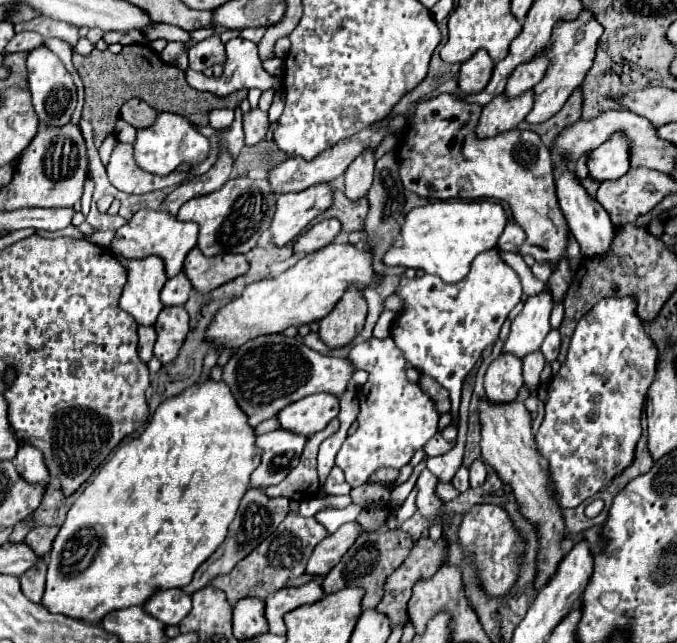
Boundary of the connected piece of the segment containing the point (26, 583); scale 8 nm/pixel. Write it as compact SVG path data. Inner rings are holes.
M39 563L35 569L29 569L27 573L23 573L19 577L21 581L21 591L29 601L41 603L43 593L45 593L45 573L47 573L47 565Z

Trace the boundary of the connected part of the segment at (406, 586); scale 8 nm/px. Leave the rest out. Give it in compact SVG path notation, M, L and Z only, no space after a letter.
M421 537L419 541L415 541L415 545L413 545L409 557L403 561L403 565L397 567L397 569L387 577L387 581L385 581L385 585L383 585L383 599L379 601L379 605L377 605L375 609L377 609L379 613L383 613L385 617L389 617L391 627L397 627L397 625L405 627L405 625L407 625L407 621L409 621L409 617L407 617L407 601L409 601L409 597L411 597L411 589L413 589L413 585L415 585L419 579L427 579L427 577L431 577L431 575L437 573L437 569L439 569L439 559L443 557L443 545L445 545L443 539L433 541L433 539L423 539L423 537Z

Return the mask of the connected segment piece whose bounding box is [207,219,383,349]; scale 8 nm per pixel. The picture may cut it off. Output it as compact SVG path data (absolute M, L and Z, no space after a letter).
M323 219L315 223L295 241L295 253L301 253L305 257L301 257L293 267L273 279L261 279L247 285L241 297L233 299L229 305L219 309L219 313L215 313L215 319L207 329L207 339L219 347L237 349L251 337L281 333L291 325L299 327L305 323L321 321L327 313L331 313L337 301L341 301L349 287L363 289L369 285L379 285L383 281L383 275L377 275L373 269L371 249L367 245L357 247L351 243L333 241L339 231L339 219Z

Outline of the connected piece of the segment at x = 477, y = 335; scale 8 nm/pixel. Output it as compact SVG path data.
M489 249L475 257L469 277L459 285L443 285L435 275L413 279L401 277L395 295L401 299L403 309L393 323L391 337L407 363L411 363L421 375L433 377L451 393L451 415L453 423L458 426L463 381L479 361L481 353L499 339L503 321L521 301L521 281L501 259L501 251Z

